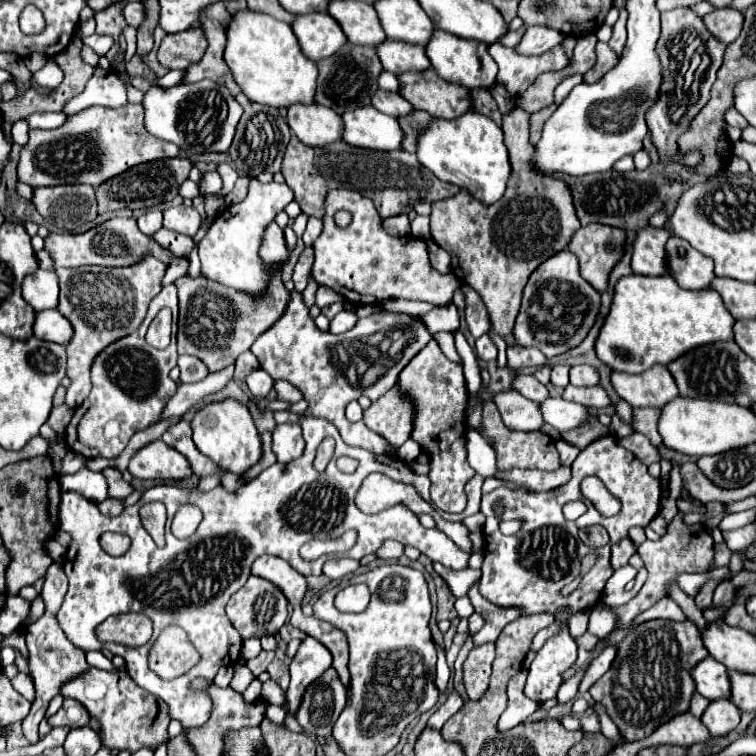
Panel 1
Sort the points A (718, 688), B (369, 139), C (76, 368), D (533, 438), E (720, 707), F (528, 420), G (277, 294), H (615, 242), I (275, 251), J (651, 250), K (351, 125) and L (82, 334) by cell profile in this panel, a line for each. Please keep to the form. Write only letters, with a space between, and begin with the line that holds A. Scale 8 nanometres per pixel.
A
B K
C L
D
E
F
G
H
I
J

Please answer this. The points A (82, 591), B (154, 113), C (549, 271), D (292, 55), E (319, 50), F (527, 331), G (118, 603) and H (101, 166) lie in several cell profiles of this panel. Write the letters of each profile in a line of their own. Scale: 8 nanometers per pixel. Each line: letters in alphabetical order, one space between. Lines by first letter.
A G
B
C F
D
E
H

